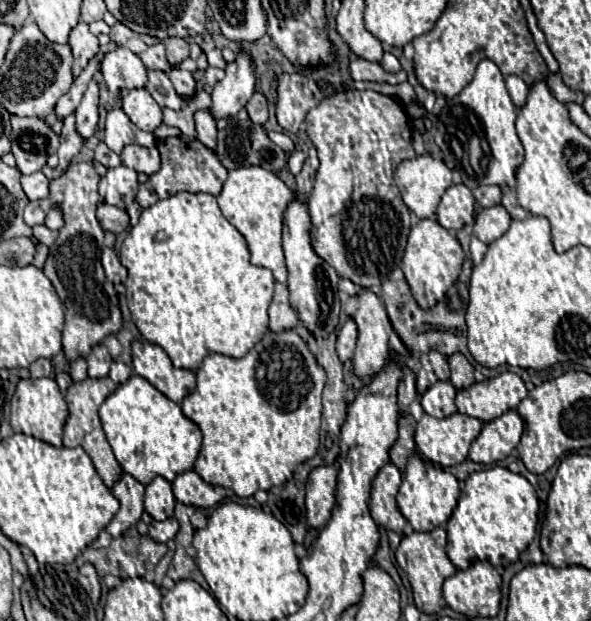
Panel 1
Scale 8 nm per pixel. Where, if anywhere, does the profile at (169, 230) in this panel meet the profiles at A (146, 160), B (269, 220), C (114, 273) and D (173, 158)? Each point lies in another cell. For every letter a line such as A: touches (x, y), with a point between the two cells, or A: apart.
A: apart
B: touches (243, 238)
C: touches (124, 267)
D: touches (178, 192)

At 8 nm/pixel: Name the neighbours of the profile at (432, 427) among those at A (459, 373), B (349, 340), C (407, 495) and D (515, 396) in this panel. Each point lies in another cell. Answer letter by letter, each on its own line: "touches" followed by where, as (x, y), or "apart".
A: apart
B: apart
C: touches (430, 461)
D: touches (471, 416)

